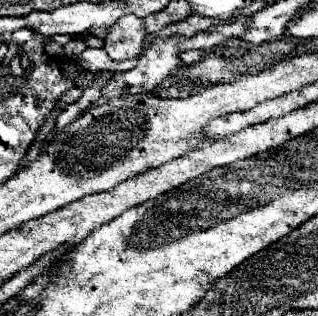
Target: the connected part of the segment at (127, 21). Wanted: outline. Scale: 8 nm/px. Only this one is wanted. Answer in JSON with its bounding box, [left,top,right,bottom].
[104,14,144,60]

